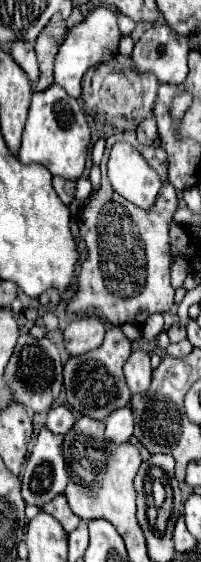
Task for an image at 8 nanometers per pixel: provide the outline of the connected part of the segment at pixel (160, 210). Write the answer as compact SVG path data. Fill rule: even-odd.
M121 134L107 138L105 156L101 160L101 186L89 196L89 202L81 208L77 216L79 234L87 246L87 258L77 276L77 288L67 304L67 314L101 314L105 322L111 326L119 326L125 322L133 322L143 328L145 320L153 314L163 314L173 306L173 288L169 284L169 266L171 266L171 248L169 248L169 226L173 214L177 210L175 188L167 178L167 154L161 146L141 146L135 134ZM119 140L129 142L137 148L147 164L155 168L161 178L159 200L155 200L155 208L143 210L127 200L123 200L109 184L105 174L107 154L111 146Z

